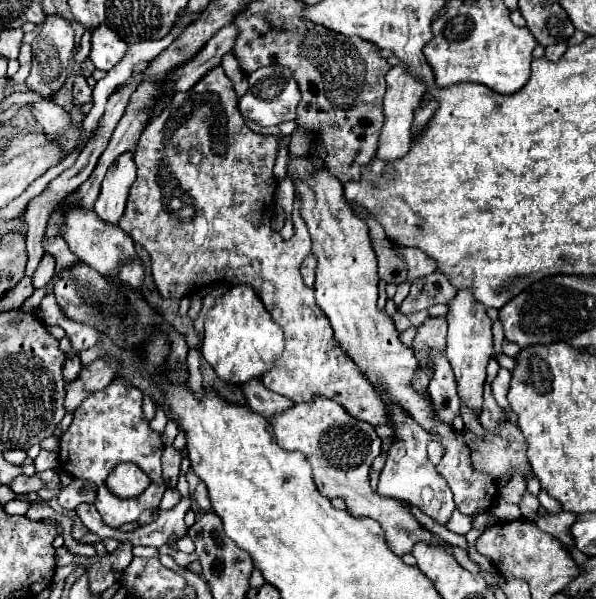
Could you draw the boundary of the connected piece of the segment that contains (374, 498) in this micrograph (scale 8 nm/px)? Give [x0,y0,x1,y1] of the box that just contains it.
[271,399,439,555]

